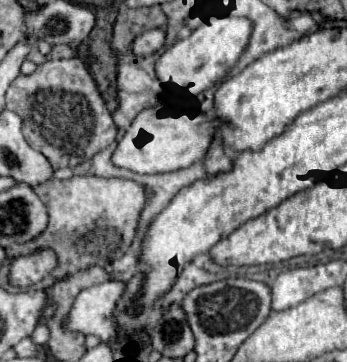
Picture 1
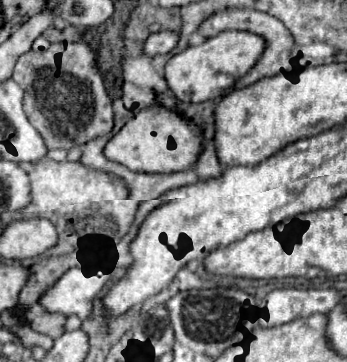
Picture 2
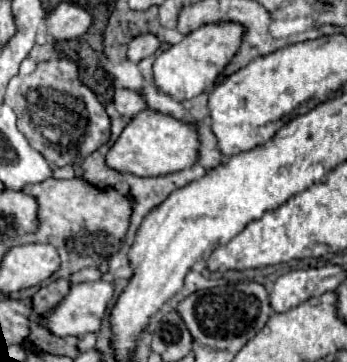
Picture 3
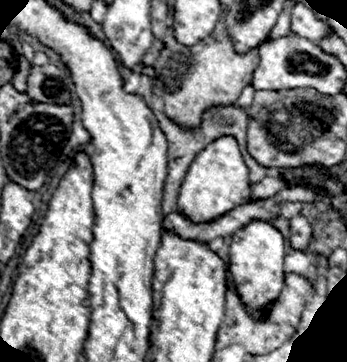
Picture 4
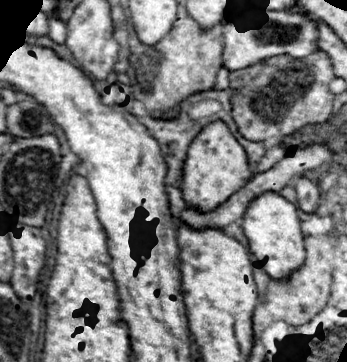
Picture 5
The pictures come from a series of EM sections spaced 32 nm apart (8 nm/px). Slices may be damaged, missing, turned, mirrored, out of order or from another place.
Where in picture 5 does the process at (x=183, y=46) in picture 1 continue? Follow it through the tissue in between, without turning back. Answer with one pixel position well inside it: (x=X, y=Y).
(x=272, y=229)

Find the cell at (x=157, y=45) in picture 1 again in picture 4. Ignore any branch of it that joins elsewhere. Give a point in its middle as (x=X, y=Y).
(x=299, y=236)

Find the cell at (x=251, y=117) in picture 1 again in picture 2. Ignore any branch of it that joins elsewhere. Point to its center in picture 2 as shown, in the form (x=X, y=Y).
(x=251, y=125)

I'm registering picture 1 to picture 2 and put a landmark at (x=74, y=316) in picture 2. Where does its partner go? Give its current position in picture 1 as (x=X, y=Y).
(x=90, y=335)

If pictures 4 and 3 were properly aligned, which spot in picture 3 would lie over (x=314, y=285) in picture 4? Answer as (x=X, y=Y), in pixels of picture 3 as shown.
(x=173, y=6)

